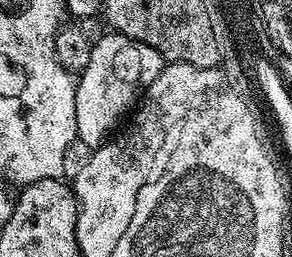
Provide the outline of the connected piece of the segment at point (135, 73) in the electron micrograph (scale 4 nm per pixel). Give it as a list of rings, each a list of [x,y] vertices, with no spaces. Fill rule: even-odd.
[[[107,34],[93,42],[90,65],[86,65],[86,69],[79,72],[76,79],[76,108],[74,109],[76,138],[81,144],[84,142],[88,149],[95,149],[106,142],[109,136],[121,126],[125,116],[137,106],[138,100],[147,91],[148,86],[156,80],[160,70],[166,66],[166,60],[157,51],[150,49],[150,45],[142,45],[142,41],[134,41],[125,35]]]

